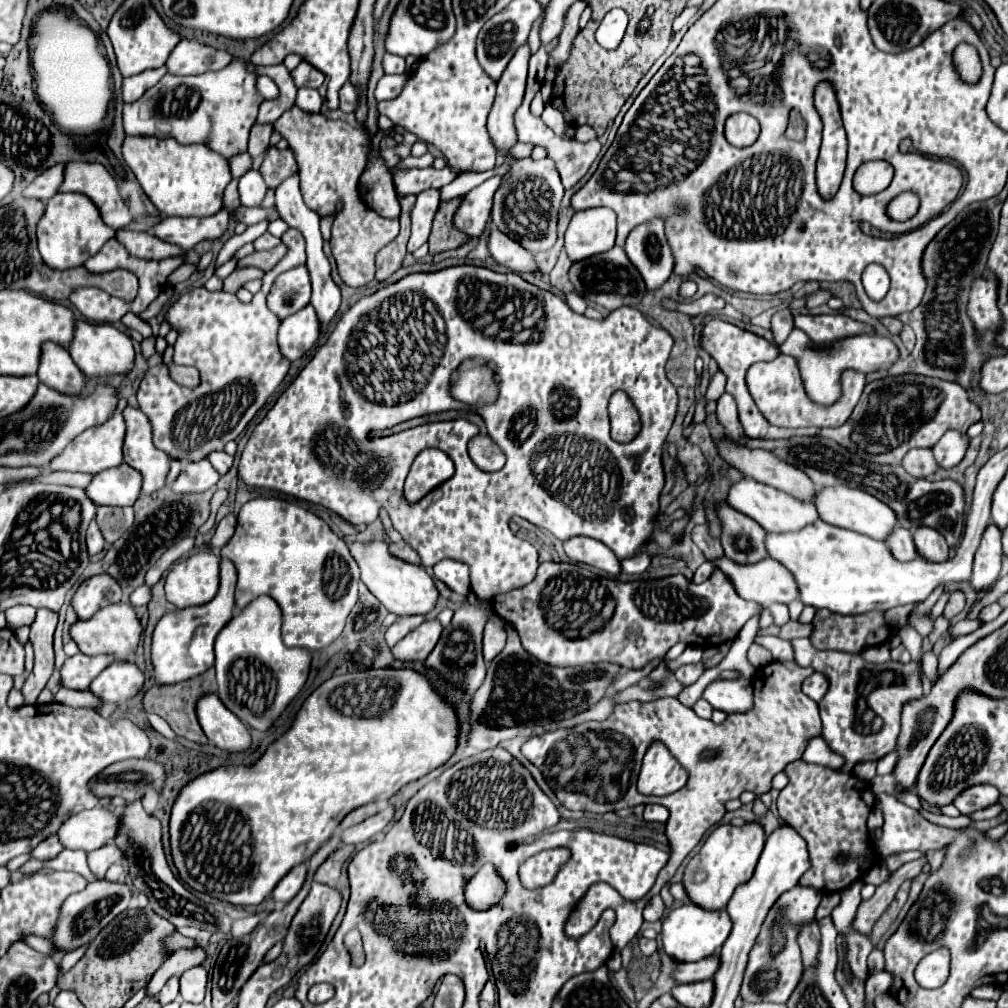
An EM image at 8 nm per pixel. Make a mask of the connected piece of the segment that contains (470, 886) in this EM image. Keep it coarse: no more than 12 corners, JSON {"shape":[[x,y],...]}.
{"shape":[[484,864],[466,884],[464,900],[472,910],[500,904],[506,882]]}

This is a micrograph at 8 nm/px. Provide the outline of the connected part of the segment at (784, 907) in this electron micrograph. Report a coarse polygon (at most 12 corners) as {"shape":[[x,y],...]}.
{"shape":[[784,892],[748,956],[740,998],[786,1004],[802,978],[798,934],[822,892]]}

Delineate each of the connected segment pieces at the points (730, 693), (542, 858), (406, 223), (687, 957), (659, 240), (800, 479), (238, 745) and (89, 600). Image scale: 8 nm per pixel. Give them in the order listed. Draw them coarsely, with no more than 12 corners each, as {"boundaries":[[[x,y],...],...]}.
{"boundaries":[[[714,680],[702,694],[712,708],[748,712],[752,680]],[[568,848],[534,854],[520,866],[526,888],[550,884],[568,862]],[[416,195],[398,197],[400,232],[376,254],[376,278],[386,280],[402,266],[411,235]],[[694,902],[662,924],[664,952],[696,962],[720,952],[730,934],[726,910]],[[664,222],[636,226],[624,246],[648,290],[674,268]],[[720,442],[720,456],[744,476],[812,502],[802,470],[766,450]],[[218,694],[196,704],[206,738],[222,750],[250,746],[250,730]],[[108,574],[78,586],[72,608],[88,620],[100,608],[120,602],[118,582]]]}

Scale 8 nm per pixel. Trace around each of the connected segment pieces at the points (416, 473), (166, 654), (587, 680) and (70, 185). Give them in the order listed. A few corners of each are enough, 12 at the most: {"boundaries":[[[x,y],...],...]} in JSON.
{"boundaries":[[[437,448],[412,463],[404,494],[417,502],[451,478],[454,462]],[[236,570],[220,590],[168,612],[152,636],[154,676],[178,684],[214,666],[214,638],[234,614]],[[512,626],[470,702],[474,752],[598,702],[620,666],[554,668]],[[70,162],[60,192],[82,192],[102,220],[126,228],[134,216],[112,174]]]}

